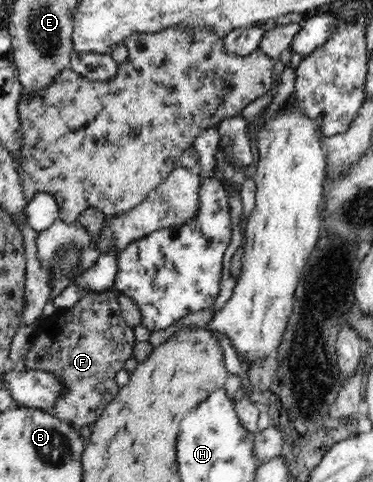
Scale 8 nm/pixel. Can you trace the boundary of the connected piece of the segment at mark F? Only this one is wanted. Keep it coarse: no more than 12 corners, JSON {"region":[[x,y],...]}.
{"region":[[114,290],[40,318],[19,363],[59,378],[49,411],[95,423],[133,356]]}

